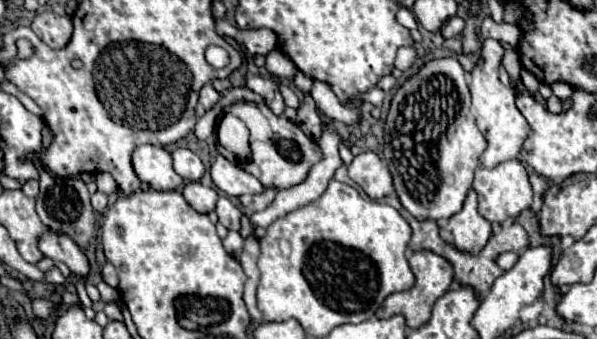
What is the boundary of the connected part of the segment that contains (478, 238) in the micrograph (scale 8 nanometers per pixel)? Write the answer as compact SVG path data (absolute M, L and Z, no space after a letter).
M472 189L466 195L462 211L452 215L440 233L444 241L456 245L460 251L478 253L486 245L492 229L490 223L478 213L478 199Z

